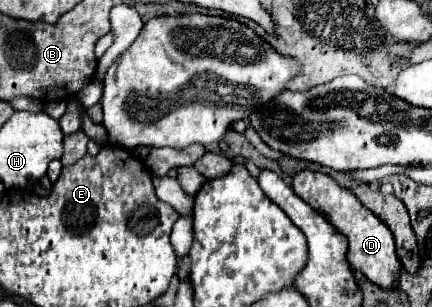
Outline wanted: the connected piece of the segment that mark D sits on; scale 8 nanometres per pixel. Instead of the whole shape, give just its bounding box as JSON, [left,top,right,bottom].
[292,170,402,290]

